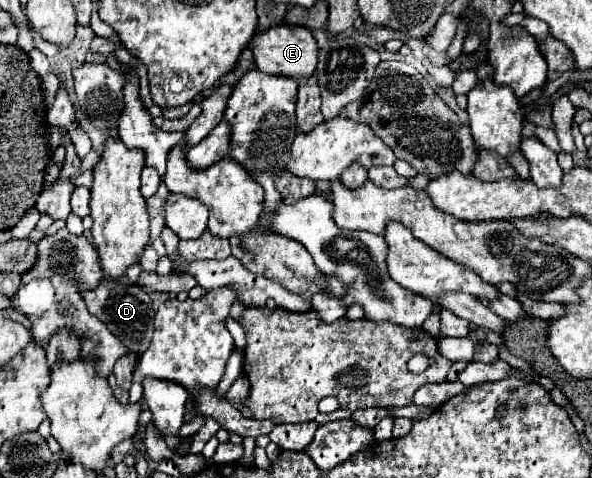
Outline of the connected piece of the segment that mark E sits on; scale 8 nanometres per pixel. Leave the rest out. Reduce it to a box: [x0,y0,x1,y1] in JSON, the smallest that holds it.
[252,24,318,84]

